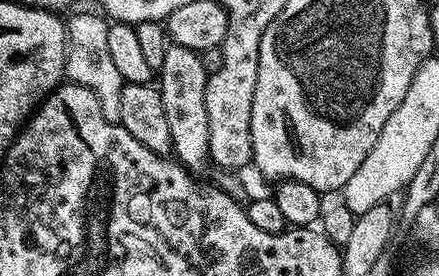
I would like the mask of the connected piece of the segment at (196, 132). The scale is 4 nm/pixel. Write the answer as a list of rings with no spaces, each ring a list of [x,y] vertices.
[[[168,44],[165,51],[165,63],[157,70],[157,84],[161,91],[161,103],[165,103],[165,119],[169,119],[169,135],[174,160],[178,161],[192,174],[199,175],[209,165],[211,148],[209,147],[209,115],[205,111],[205,87],[209,76],[208,66],[203,66],[204,58],[189,47]]]

